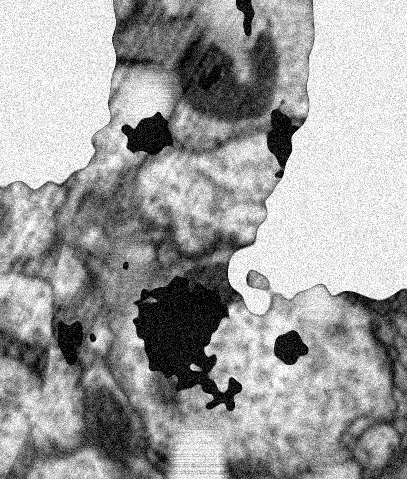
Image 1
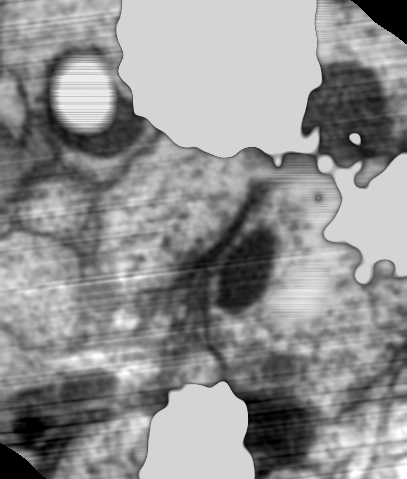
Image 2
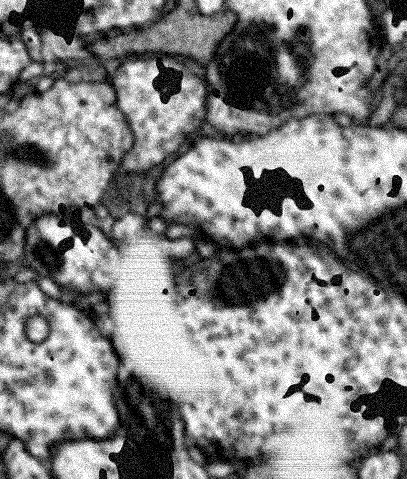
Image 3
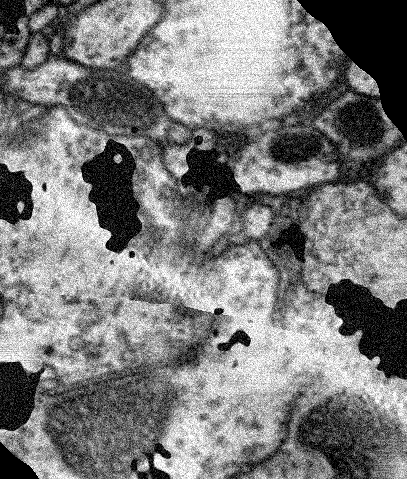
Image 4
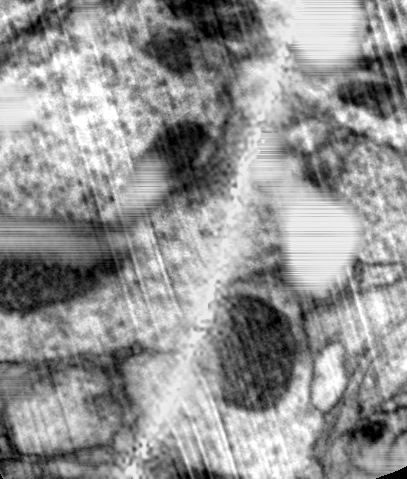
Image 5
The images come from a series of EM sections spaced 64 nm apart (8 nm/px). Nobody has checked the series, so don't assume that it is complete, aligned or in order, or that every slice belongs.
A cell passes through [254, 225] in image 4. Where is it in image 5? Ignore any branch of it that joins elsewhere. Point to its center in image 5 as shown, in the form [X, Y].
[308, 135]

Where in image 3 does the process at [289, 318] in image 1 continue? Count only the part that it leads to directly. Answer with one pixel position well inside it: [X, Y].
[276, 349]

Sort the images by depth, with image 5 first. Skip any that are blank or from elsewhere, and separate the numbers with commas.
5, 2, 4, 3, 1

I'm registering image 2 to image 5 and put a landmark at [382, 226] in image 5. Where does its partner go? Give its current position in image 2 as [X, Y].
[18, 270]

